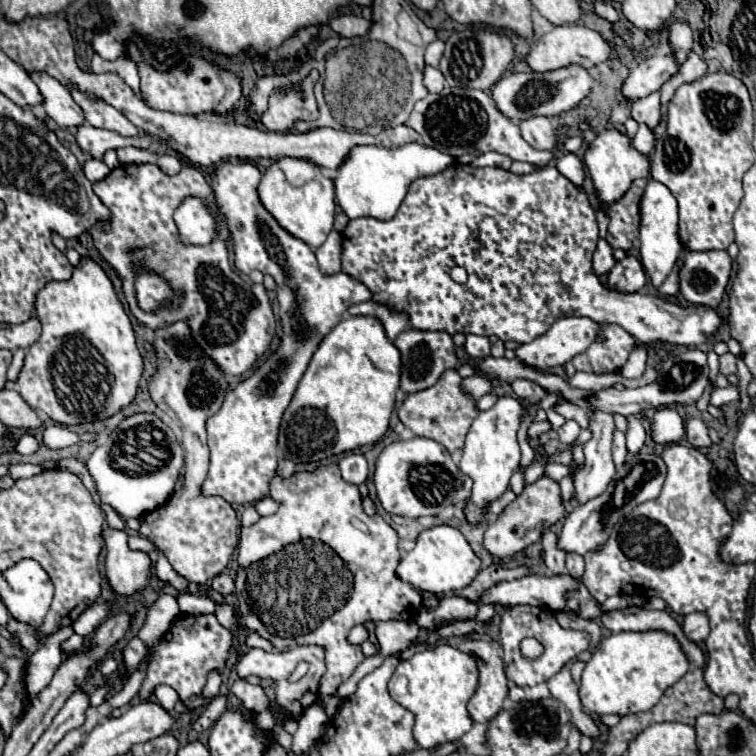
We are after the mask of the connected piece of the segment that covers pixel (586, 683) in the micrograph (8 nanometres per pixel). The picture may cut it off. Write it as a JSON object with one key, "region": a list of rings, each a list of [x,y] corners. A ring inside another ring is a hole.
{"region":[[[622,631],[606,637],[586,663],[580,699],[588,713],[632,715],[652,709],[664,691],[688,671],[688,657],[678,639],[666,631]]]}

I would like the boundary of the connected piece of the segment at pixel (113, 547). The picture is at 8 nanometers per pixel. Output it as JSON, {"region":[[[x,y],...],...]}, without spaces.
{"region":[[[118,529],[104,531],[106,577],[116,595],[132,595],[148,585],[150,557],[128,547],[128,533]]]}

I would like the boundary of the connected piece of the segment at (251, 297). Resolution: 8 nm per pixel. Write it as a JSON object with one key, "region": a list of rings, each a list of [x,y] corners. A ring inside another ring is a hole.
{"region":[[[152,163],[118,165],[108,173],[108,177],[94,183],[94,193],[112,211],[112,219],[108,223],[94,225],[90,235],[102,257],[122,277],[124,293],[136,319],[150,329],[186,319],[202,353],[206,353],[222,369],[222,373],[246,373],[266,353],[276,335],[276,319],[268,293],[264,285],[244,281],[240,273],[230,265],[226,251],[226,225],[222,225],[218,241],[198,247],[184,245],[180,241],[178,227],[172,219],[178,201],[182,201],[186,193],[198,193],[198,197],[206,197],[206,193],[210,193],[206,177],[192,165],[184,165],[176,175],[168,175]],[[134,263],[138,263],[146,273],[156,271],[156,275],[170,283],[170,289],[184,293],[180,305],[176,309],[160,307],[152,313],[140,309],[134,289]]]}

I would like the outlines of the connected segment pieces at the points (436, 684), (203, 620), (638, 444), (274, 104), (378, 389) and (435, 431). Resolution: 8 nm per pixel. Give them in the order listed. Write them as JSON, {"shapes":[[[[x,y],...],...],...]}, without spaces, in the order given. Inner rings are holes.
{"shapes":[[[[436,645],[414,653],[408,661],[396,667],[390,679],[390,695],[402,707],[416,715],[414,739],[420,747],[432,749],[446,741],[458,741],[472,729],[472,719],[466,711],[470,697],[478,685],[478,665],[468,653],[462,653],[450,645]]],[[[182,613],[174,619],[172,627],[158,641],[158,645],[148,647],[140,637],[130,639],[126,647],[122,649],[122,669],[126,675],[130,675],[134,669],[138,669],[138,665],[148,655],[152,655],[152,659],[146,665],[146,679],[138,691],[138,697],[150,699],[150,695],[154,693],[158,685],[170,685],[172,689],[176,689],[178,697],[184,701],[188,697],[202,693],[210,671],[216,669],[222,673],[230,647],[232,647],[232,633],[216,621],[216,615],[198,615],[198,621],[196,621],[196,615]]],[[[627,416],[628,429],[626,432],[627,450],[632,454],[637,454],[643,447],[646,440],[646,432],[642,423],[634,416]]],[[[312,69],[302,81],[274,89],[268,101],[268,109],[262,113],[262,123],[270,131],[288,131],[298,119],[316,119],[318,107],[312,93],[312,85],[318,79],[318,71]],[[300,89],[304,89],[304,99],[300,99]]],[[[346,317],[342,319],[318,345],[308,369],[304,371],[298,389],[282,417],[280,425],[280,455],[292,459],[296,465],[318,463],[332,455],[372,445],[388,431],[390,415],[396,403],[396,391],[400,387],[400,351],[386,337],[382,323],[376,317]]],[[[454,369],[444,371],[436,381],[436,385],[416,393],[408,393],[398,409],[398,417],[406,427],[410,427],[420,437],[428,437],[442,443],[448,451],[454,451],[464,445],[466,433],[470,429],[470,421],[474,421],[476,415],[478,415],[476,401],[462,393],[460,375]]]]}

